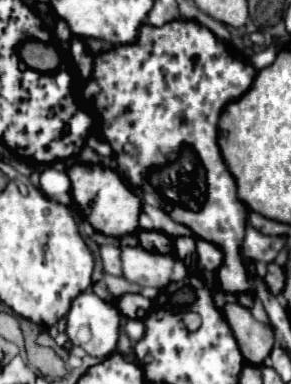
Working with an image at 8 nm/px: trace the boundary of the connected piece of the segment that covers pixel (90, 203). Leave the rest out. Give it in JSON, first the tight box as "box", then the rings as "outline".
{"box":[67,165,141,237],"outline":[[[73,165],[67,169],[71,179],[71,197],[83,211],[85,219],[91,227],[109,237],[121,237],[127,233],[135,233],[141,213],[141,201],[135,197],[133,191],[127,187],[123,178],[111,169],[103,169],[99,165]]]}

